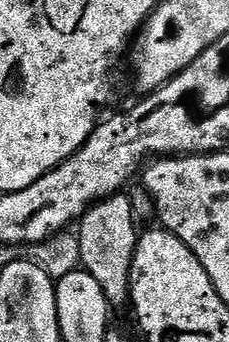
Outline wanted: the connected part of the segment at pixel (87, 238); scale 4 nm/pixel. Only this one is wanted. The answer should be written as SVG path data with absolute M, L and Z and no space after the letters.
M115 195L107 197L93 205L86 214L80 218L81 242L81 268L100 283L104 295L111 307L126 305L130 300L130 272L132 259L136 255L138 238L140 236L139 222L136 220L135 211L129 196Z

